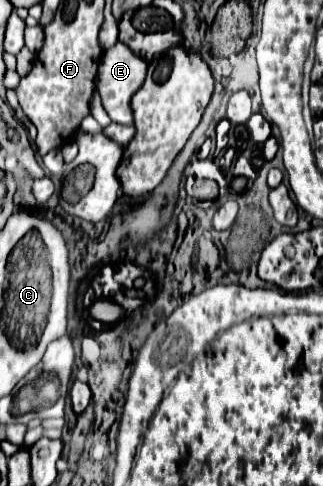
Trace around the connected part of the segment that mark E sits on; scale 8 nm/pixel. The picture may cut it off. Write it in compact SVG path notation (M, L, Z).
M118 41L114 47L104 51L104 55L100 59L98 75L96 75L96 91L98 91L100 99L102 99L102 105L104 105L106 113L110 115L110 119L114 123L132 125L130 99L140 89L140 83L144 83L144 75L146 75L146 61L142 57L134 55L132 49L126 47L124 43Z

